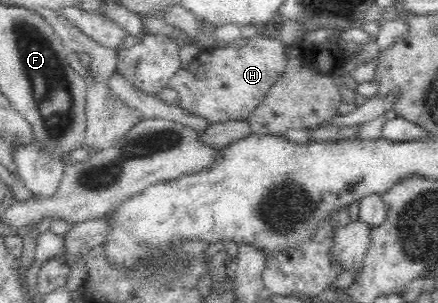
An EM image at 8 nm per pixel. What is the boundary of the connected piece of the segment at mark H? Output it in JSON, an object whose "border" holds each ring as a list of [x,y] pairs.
{"border":[[[255,35],[242,47],[214,47],[200,52],[187,66],[170,78],[169,88],[176,91],[182,108],[202,117],[207,124],[247,120],[279,78],[287,64],[285,45],[276,36]]]}

